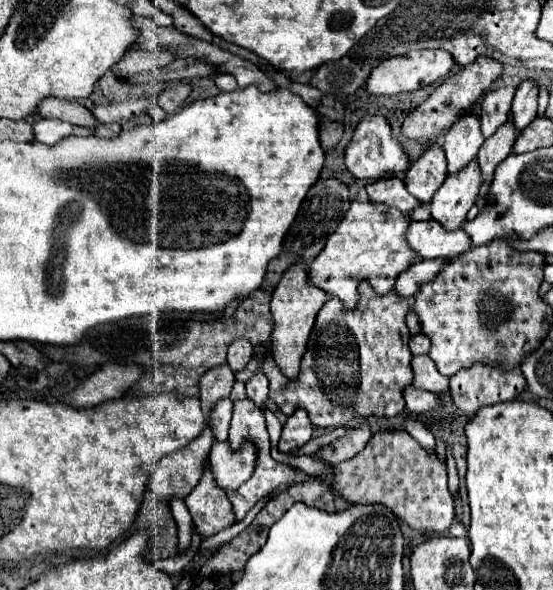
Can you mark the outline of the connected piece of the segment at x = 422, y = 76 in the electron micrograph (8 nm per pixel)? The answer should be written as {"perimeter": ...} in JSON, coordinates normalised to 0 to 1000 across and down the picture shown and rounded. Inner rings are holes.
{"perimeter":[[[767,83],[767,86],[741,86],[727,97],[705,97],[691,103],[684,114],[673,117],[665,137],[662,137],[662,154],[669,161],[723,161],[723,158],[745,158],[756,154],[770,144],[788,141],[792,134],[807,131],[821,117],[817,97],[796,83]]]}

